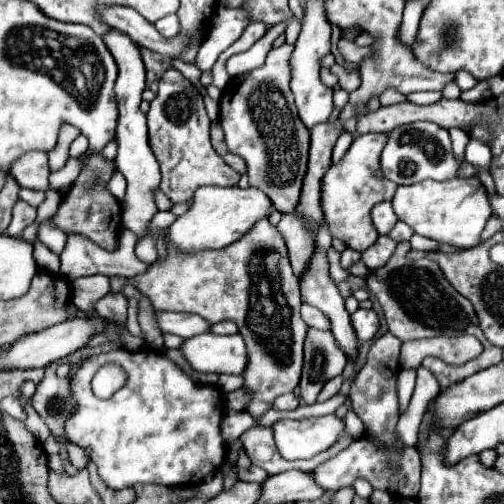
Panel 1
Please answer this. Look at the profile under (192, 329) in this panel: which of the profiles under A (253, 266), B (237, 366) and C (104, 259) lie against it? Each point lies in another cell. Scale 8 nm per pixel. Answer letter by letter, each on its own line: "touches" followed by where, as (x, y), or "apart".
A: touches (186, 312)
B: touches (196, 334)
C: apart

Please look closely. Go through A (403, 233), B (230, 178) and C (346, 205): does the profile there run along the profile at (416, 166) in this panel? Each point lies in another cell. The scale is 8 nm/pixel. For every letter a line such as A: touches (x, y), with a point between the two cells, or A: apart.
A: apart
B: apart
C: touches (382, 150)

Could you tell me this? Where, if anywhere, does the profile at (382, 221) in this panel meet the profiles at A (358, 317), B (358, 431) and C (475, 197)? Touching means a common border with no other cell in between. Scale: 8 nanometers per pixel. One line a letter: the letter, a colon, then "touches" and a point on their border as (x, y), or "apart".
A: apart
B: apart
C: touches (394, 211)

